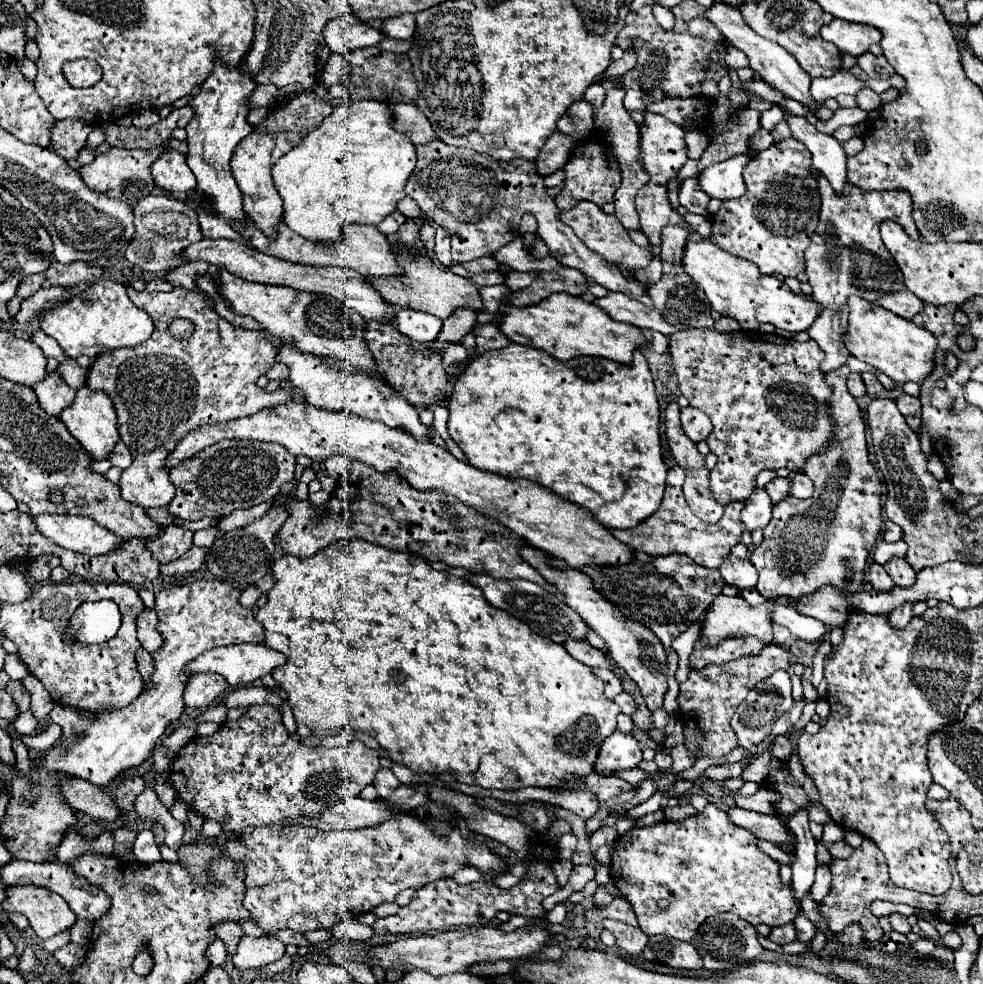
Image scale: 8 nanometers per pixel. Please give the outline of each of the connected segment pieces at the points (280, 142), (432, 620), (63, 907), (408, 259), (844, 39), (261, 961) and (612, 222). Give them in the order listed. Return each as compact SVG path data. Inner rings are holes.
M255 132L255 134L249 134L245 140L241 140L241 144L237 146L237 150L233 152L233 158L231 158L233 176L235 176L235 180L243 192L245 216L253 224L257 222L257 228L261 228L261 232L265 232L265 236L269 236L269 238L277 236L277 224L279 224L279 218L283 212L281 196L277 194L277 190L273 186L271 168L299 140L301 140L301 136L295 132L277 132L277 134L257 134Z
M343 540L329 544L311 558L297 558L291 554L281 556L273 564L273 578L275 586L269 590L267 604L255 614L255 620L265 628L265 644L287 656L287 664L273 670L271 676L289 696L289 704L297 722L297 734L301 738L325 738L343 730L363 732L373 736L379 746L387 750L393 762L405 764L417 774L437 776L447 772L465 784L475 784L491 790L519 790L525 786L557 788L563 786L567 774L579 778L591 774L603 740L617 728L617 714L621 710L615 702L605 698L603 682L593 676L589 666L569 656L563 644L555 644L553 640L537 636L515 616L489 606L481 588L475 588L463 578L449 576L447 572L431 568L429 562L425 562L421 556L391 552L365 540Z
M9 886L7 900L1 906L5 912L25 914L43 940L69 930L77 922L75 912L59 894L39 886Z
M407 220L395 234L389 236L389 244L391 244L391 250L393 250L397 262L405 268L405 276L401 276L401 278L389 276L389 278L377 278L377 280L371 278L371 284L397 310L399 308L421 310L421 312L429 312L429 314L437 316L439 320L447 320L459 308L471 308L473 312L483 312L483 302L481 302L479 290L471 280L461 278L461 276L453 274L451 270L439 270L431 262L423 242L419 240L419 224L415 224L413 220Z
M835 18L831 24L821 28L821 36L827 42L833 42L841 54L861 56L869 50L871 44L881 42L881 32L867 24L855 24Z
M247 934L241 936L237 944L237 952L231 956L235 968L261 968L271 964L285 954L285 944L273 938L251 938Z
M579 202L575 208L567 210L567 212L561 212L561 220L565 224L569 224L571 228L577 228L577 236L597 254L601 254L607 262L611 264L623 264L627 266L631 272L633 270L639 270L639 268L645 268L651 260L653 260L653 254L651 250L647 248L641 248L637 246L631 238L627 238L627 230L621 226L621 222L613 216L613 214L605 214L597 204L593 202Z

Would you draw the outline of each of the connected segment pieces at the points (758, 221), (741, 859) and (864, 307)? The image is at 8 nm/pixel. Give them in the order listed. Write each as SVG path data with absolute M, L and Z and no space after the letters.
M787 138L787 140L781 140L779 144L769 146L767 150L759 152L757 158L747 162L747 166L743 168L743 180L747 186L745 196L741 196L739 200L725 200L721 210L711 218L713 222L711 240L719 248L757 264L757 268L763 274L783 274L785 278L797 276L799 272L805 270L803 252L809 246L811 234L817 228L819 208L821 208L817 178L811 170L811 156L805 144L801 144L795 138Z
M707 804L701 814L685 818L681 822L663 820L655 826L633 828L617 842L611 850L611 882L619 888L621 896L631 904L639 920L639 928L647 936L667 936L683 942L691 942L699 924L719 912L733 912L749 924L767 924L771 928L793 922L799 912L799 904L793 896L791 884L781 882L779 864L757 848L757 836L745 828L735 826L727 812L713 804Z
M853 296L853 302L849 302L849 334L845 336L847 350L877 368L879 372L887 374L891 380L895 380L899 386L905 382L917 382L925 380L935 364L935 350L937 350L937 338L921 326L917 326L911 320L899 318L893 312L887 312L881 306L875 306L873 302L867 302L859 296Z

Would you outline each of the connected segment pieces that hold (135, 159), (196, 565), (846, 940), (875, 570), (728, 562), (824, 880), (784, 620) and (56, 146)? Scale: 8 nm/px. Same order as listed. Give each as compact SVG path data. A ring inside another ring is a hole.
M167 144L165 146L157 146L151 150L127 150L127 148L111 148L105 154L95 156L95 160L87 166L81 166L79 174L85 180L85 184L101 194L113 196L113 198L123 198L127 200L129 206L137 204L137 200L145 198L151 194L151 164L163 154L167 152Z
M193 546L187 554L183 554L179 560L173 560L171 564L163 564L161 566L161 574L185 574L185 572L193 572L199 570L203 566L203 560L207 556L207 548L199 548Z
M857 924L849 926L847 932L843 932L843 934L835 934L835 940L843 942L843 944L851 944L851 946L863 946L865 944L863 932L861 932L861 928L857 928Z
M873 564L869 568L869 574L867 574L871 586L877 590L877 592L891 592L893 590L893 580L887 576L887 572L883 570L881 564Z
M729 554L721 564L721 576L727 584L737 588L755 588L757 584L757 570L751 566L747 558L735 558Z
M819 866L817 868L817 878L811 886L811 896L817 900L817 902L823 902L823 898L829 894L829 888L831 888L831 874L829 874L829 868L827 866Z
M775 606L771 612L773 612L771 620L789 628L795 638L815 642L815 640L825 636L825 624L821 624L809 616L799 614L797 610L793 610L789 606Z
M57 120L51 134L51 150L57 152L61 158L77 158L83 146L87 144L89 130L93 130L91 124L83 124L79 120Z

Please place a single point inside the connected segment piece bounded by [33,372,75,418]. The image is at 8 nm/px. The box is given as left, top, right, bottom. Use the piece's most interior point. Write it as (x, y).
(53, 394)

